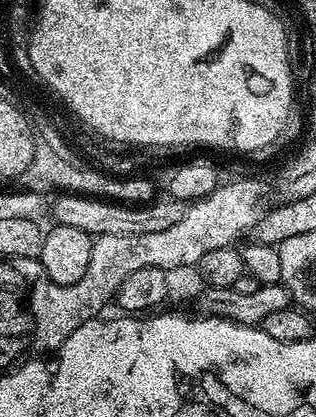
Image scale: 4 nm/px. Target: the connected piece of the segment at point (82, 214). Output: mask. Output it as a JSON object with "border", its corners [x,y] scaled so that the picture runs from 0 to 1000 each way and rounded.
{"border":[[[190,465],[177,475],[161,525],[180,537],[247,542],[247,552],[275,556],[294,571],[335,561],[500,561],[509,552],[551,542],[551,532],[566,532],[595,501],[585,482],[541,475],[494,475],[478,487],[440,494],[244,465]]]}

